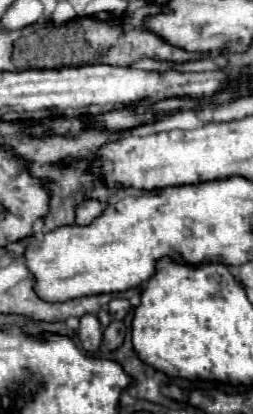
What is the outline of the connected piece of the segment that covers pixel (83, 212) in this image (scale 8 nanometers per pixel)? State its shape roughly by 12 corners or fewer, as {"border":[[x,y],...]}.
{"border":[[85,200],[77,224],[87,226],[103,214],[103,204]]}

